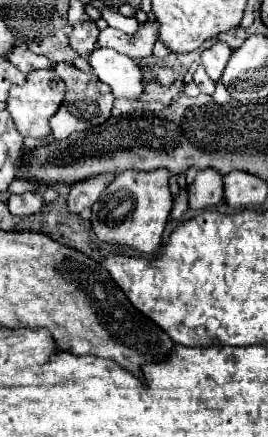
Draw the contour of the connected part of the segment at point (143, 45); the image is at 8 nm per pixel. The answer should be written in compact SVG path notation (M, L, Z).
M146 21L138 27L136 35L128 35L124 31L118 31L114 27L106 27L104 31L100 31L98 37L98 45L100 47L110 47L118 53L124 53L132 59L140 59L140 57L150 57L154 43L158 41L158 31L160 31L160 23L158 21Z

